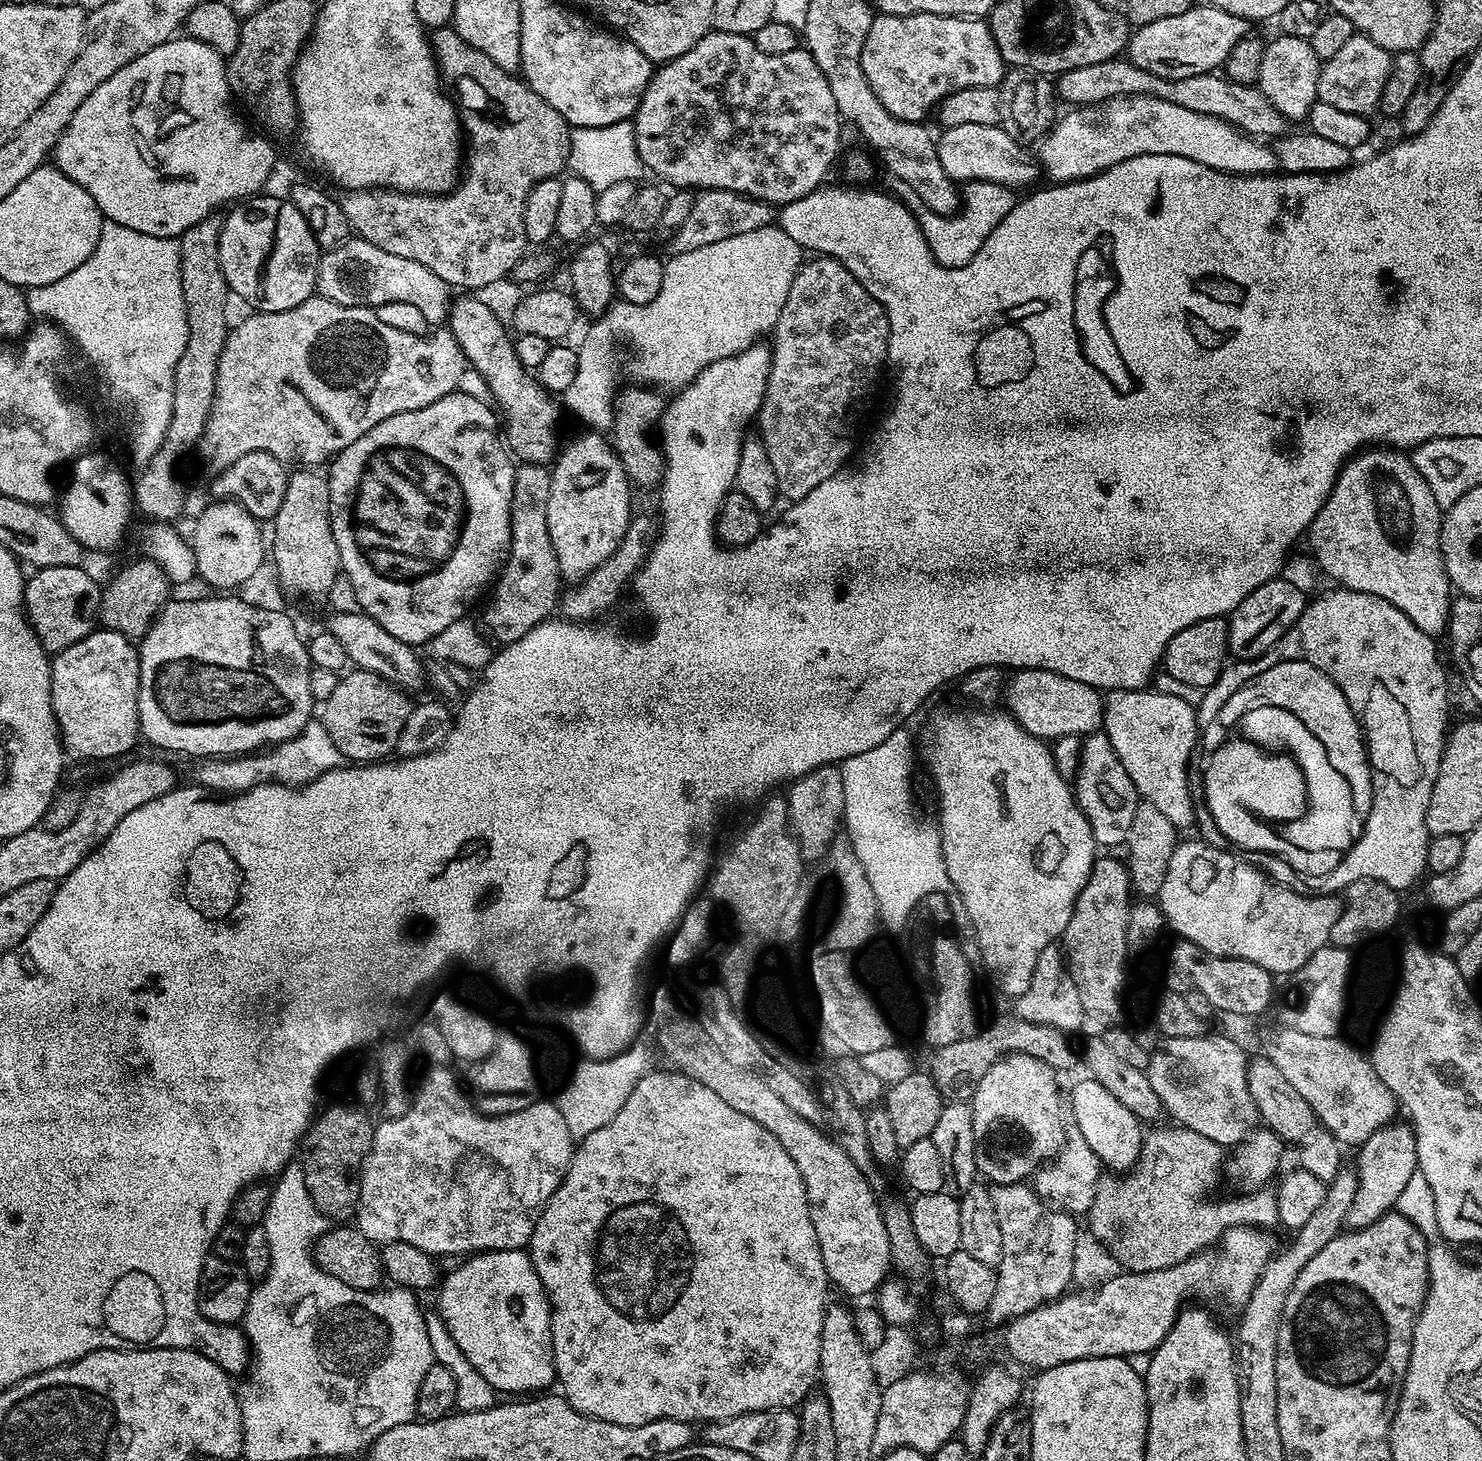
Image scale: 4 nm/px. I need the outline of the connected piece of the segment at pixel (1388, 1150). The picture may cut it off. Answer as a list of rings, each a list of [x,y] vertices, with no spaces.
[[[1393,1122],[1385,1128],[1379,1128],[1366,1143],[1359,1145],[1360,1158],[1354,1162],[1358,1190],[1354,1194],[1354,1202],[1350,1202],[1350,1210],[1346,1221],[1349,1229],[1365,1228],[1387,1212],[1393,1211],[1398,1202],[1398,1194],[1410,1182],[1410,1174],[1417,1169],[1416,1140],[1412,1125],[1408,1122]]]

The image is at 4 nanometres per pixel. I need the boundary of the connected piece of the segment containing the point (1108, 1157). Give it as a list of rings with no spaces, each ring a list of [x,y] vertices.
[[[1085,1078],[1073,1090],[1070,1116],[1071,1119],[1072,1116],[1076,1119],[1073,1120],[1074,1126],[1080,1131],[1082,1138],[1086,1138],[1086,1146],[1090,1146],[1093,1157],[1105,1169],[1124,1174],[1140,1161],[1140,1151],[1146,1135],[1145,1129],[1140,1129],[1143,1128],[1141,1120],[1130,1114],[1130,1110],[1126,1110],[1126,1106],[1122,1106],[1122,1102],[1118,1102],[1118,1098],[1114,1098],[1114,1094],[1110,1094],[1110,1090],[1106,1090],[1106,1086],[1102,1086],[1097,1080]]]

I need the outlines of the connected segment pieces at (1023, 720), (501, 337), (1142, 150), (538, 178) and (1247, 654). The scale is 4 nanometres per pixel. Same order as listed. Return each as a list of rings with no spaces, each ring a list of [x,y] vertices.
[[[1022,668],[1007,681],[1007,711],[1027,732],[1051,742],[1057,736],[1079,736],[1101,731],[1104,723],[1104,696],[1086,682],[1054,674],[1050,670]]]
[[[479,295],[457,296],[460,297],[457,300],[455,297],[448,305],[447,331],[451,332],[458,342],[471,371],[479,379],[480,376],[484,379],[489,394],[496,399],[495,407],[502,413],[503,431],[504,428],[508,431],[506,444],[511,455],[526,464],[551,465],[558,452],[556,427],[560,424],[561,405],[557,401],[556,405],[548,391],[533,379],[529,369],[520,365],[513,337],[508,337],[509,329],[506,324],[504,329],[504,324],[496,317],[495,310],[486,301],[479,300],[476,297]]]
[[[1117,96],[1115,100],[1109,100],[1103,106],[1068,110],[1063,116],[1064,113],[1038,144],[1038,163],[1043,175],[1048,175],[1049,181],[1052,182],[1084,180],[1088,176],[1097,176],[1099,172],[1105,172],[1118,162],[1126,162],[1130,158],[1146,154],[1170,154],[1190,158],[1194,162],[1202,162],[1202,166],[1210,166],[1219,172],[1235,172],[1237,176],[1262,176],[1275,173],[1278,168],[1276,156],[1267,143],[1233,128],[1224,120],[1206,114],[1194,114],[1194,110],[1186,110],[1186,106],[1174,106],[1174,102],[1166,102],[1162,98]]]
[[[455,27],[435,29],[431,33],[430,43],[432,53],[436,55],[436,66],[439,75],[445,81],[456,80],[454,100],[458,105],[462,132],[466,137],[466,163],[463,165],[462,175],[459,177],[456,187],[451,192],[438,196],[417,194],[415,192],[394,192],[391,190],[345,191],[339,197],[339,201],[348,219],[349,229],[359,239],[378,246],[378,250],[386,250],[386,254],[398,254],[398,258],[410,258],[410,262],[422,262],[422,266],[426,266],[426,270],[434,270],[434,274],[438,274],[438,278],[442,278],[442,282],[446,282],[453,289],[480,290],[476,288],[488,288],[491,284],[498,283],[499,280],[506,278],[508,280],[513,275],[520,260],[525,257],[526,249],[529,247],[526,238],[526,218],[524,217],[526,214],[526,198],[530,194],[530,190],[534,190],[534,186],[538,186],[538,182],[557,179],[561,175],[560,171],[565,171],[568,168],[570,126],[564,121],[562,114],[558,114],[558,110],[554,110],[554,106],[550,106],[550,102],[543,100],[519,75],[502,70],[502,66],[497,66],[491,58],[486,58],[486,54],[482,54],[482,50],[474,50],[474,46],[470,46],[461,38]]]
[[[1277,578],[1258,586],[1258,590],[1247,596],[1227,617],[1229,653],[1236,660],[1258,659],[1296,625],[1305,603],[1305,589],[1294,586],[1287,578]]]

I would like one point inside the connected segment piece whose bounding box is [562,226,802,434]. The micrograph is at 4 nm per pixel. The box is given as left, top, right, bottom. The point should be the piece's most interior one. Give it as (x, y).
(714, 302)

